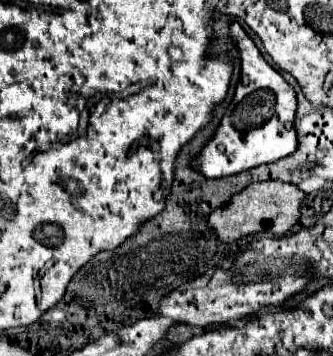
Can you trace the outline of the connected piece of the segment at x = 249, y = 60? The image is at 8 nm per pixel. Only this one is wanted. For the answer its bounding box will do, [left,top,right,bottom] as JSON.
[190,23,298,179]

